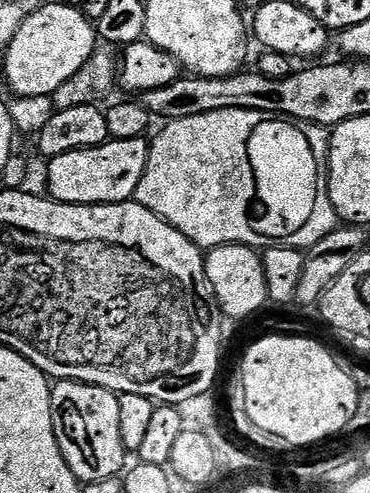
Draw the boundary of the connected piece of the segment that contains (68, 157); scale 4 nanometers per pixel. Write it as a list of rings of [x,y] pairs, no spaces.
[[[146,138],[108,139],[93,149],[77,149],[61,153],[46,164],[47,191],[59,203],[97,205],[125,203],[136,198],[151,148]]]

